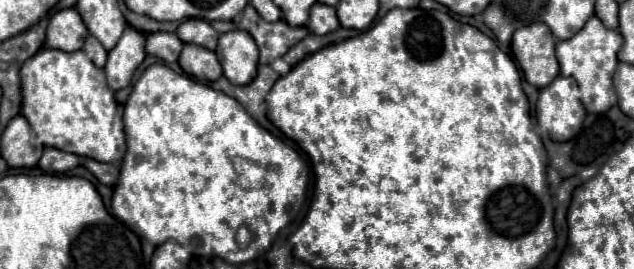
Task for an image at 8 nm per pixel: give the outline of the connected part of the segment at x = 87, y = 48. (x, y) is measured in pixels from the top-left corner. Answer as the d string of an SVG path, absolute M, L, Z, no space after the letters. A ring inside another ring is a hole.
M88 35L82 49L84 49L84 53L92 59L92 63L94 63L96 67L104 67L104 63L106 63L106 49L100 45L100 41L98 41L96 37Z

